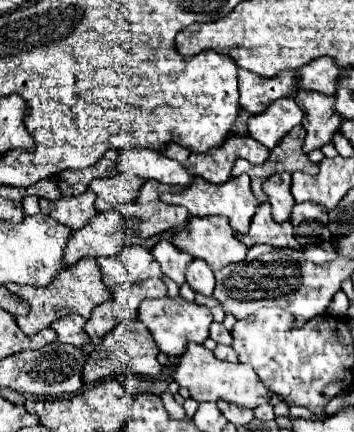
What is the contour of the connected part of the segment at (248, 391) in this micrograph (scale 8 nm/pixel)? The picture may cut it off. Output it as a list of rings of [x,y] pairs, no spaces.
[[[189,344],[189,350],[179,358],[179,364],[173,372],[173,378],[179,386],[189,388],[191,398],[195,398],[197,402],[227,400],[227,402],[243,406],[243,408],[257,408],[257,406],[267,404],[267,402],[273,404],[275,400],[283,400],[279,394],[265,388],[265,384],[259,380],[253,366],[241,364],[241,362],[237,362],[237,364],[221,362],[203,344]]]

